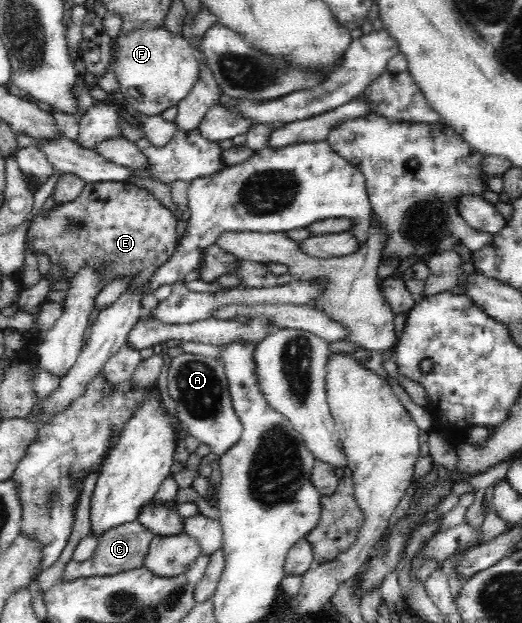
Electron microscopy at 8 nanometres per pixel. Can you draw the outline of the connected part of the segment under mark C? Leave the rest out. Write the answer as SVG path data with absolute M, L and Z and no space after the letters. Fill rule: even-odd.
M137 520L114 526L114 528L110 528L97 536L96 552L94 552L92 558L81 563L71 559L66 564L63 579L74 580L74 578L90 578L90 576L112 576L119 572L140 568L144 566L143 562L154 535L156 534L150 532Z

